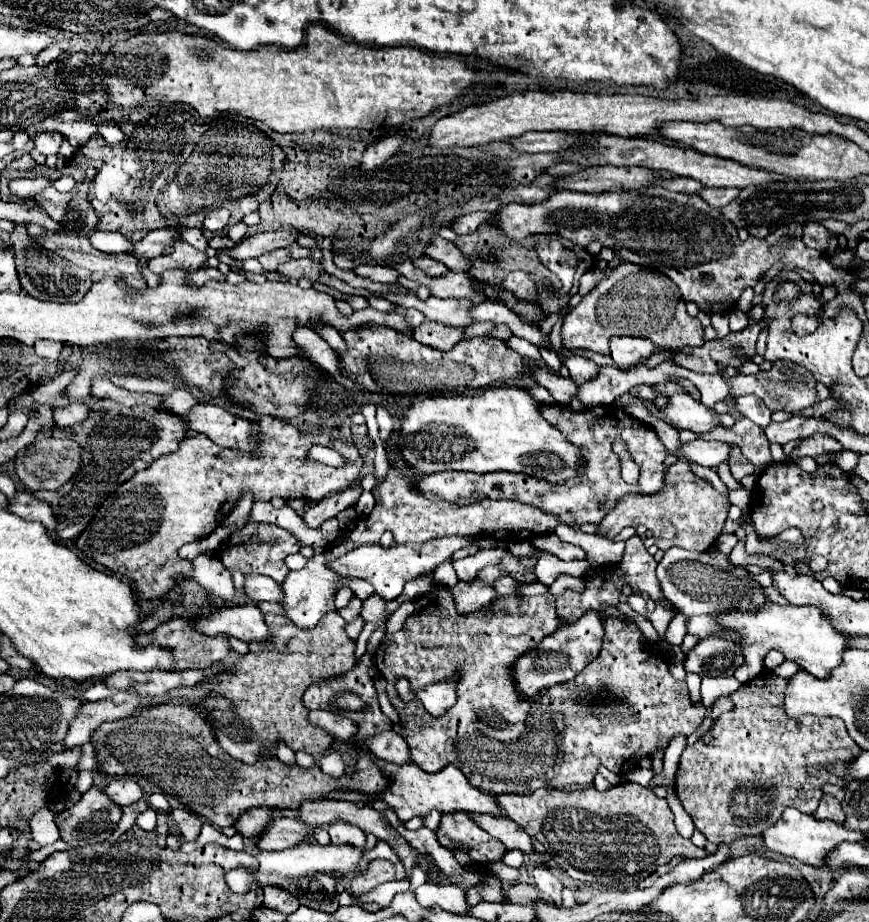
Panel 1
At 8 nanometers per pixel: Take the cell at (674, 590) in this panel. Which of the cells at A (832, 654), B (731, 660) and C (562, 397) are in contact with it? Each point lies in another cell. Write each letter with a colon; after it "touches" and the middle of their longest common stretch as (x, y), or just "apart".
A: touches (742, 612)
B: apart
C: apart

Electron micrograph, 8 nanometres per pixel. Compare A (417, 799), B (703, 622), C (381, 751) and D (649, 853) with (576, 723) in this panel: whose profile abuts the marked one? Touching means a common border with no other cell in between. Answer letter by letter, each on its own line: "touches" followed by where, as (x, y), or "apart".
A: touches (460, 771)
B: apart
C: touches (408, 747)
D: touches (541, 787)

